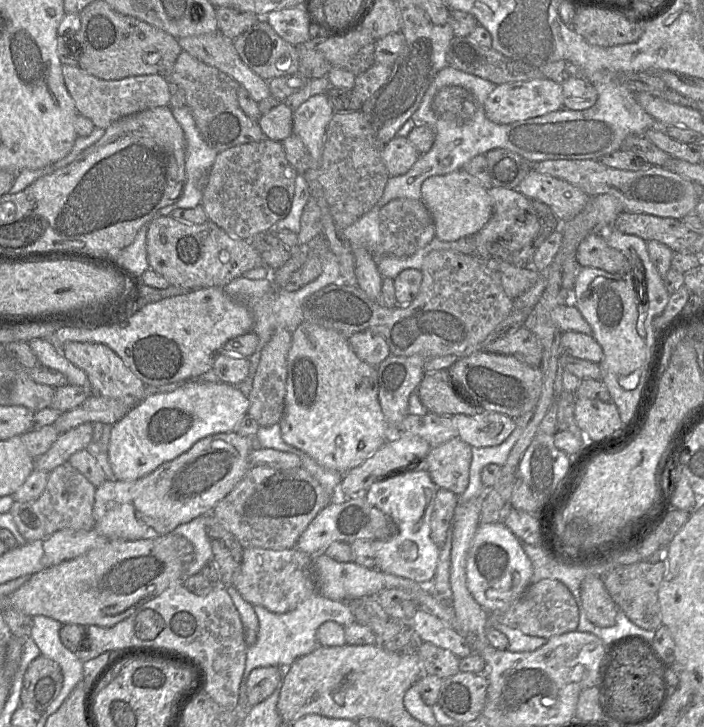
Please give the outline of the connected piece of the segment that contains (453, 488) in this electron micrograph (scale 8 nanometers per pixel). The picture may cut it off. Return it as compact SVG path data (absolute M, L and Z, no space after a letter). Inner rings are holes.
M458 437L431 447L423 468L439 489L449 490L458 496L465 492L469 484L471 448Z

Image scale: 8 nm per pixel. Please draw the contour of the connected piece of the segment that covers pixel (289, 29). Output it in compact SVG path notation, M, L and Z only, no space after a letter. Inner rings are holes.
M302 6L272 11L264 18L282 39L293 46L298 46L311 39L310 24Z

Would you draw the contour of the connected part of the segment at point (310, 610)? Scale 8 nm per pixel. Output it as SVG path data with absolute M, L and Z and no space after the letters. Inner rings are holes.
M315 592L295 609L286 613L274 613L263 606L254 606L259 621L257 640L247 648L245 670L240 685L241 702L246 704L246 681L257 668L276 666L290 667L298 658L311 653L317 646L318 628L327 621L334 621L344 627L356 622L355 616L345 602L331 600Z

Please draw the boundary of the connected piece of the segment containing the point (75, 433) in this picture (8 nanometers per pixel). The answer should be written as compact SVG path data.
M84 423L68 432L61 433L51 448L35 459L35 470L50 473L68 462L69 458L80 450L86 449L93 440L92 423Z

